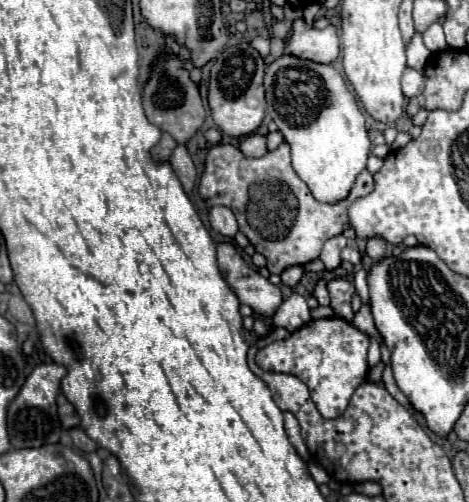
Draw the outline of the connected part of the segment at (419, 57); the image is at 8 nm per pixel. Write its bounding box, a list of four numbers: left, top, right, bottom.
[407,34,431,72]

